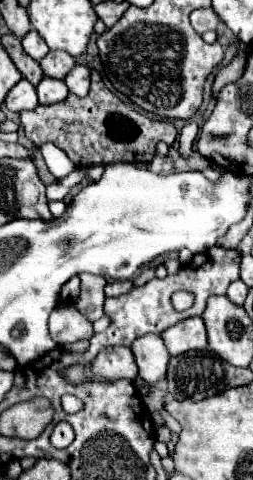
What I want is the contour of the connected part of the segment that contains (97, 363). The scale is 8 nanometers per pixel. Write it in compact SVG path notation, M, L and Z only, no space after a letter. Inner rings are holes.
M110 346L102 350L88 366L70 366L64 370L64 376L70 384L86 384L86 382L116 382L130 380L134 382L138 376L138 366L130 348L126 346Z

